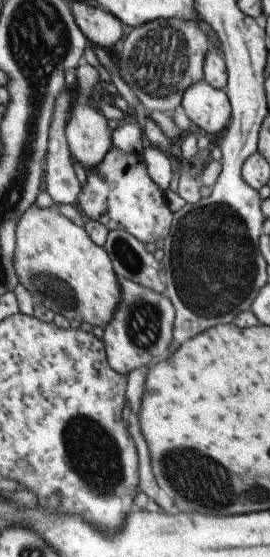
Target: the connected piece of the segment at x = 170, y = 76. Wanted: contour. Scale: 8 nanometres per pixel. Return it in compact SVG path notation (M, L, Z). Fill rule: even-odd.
M169 18L141 24L123 40L117 72L143 108L170 114L180 104L183 91L202 79L202 62L210 48L207 40L195 22Z

